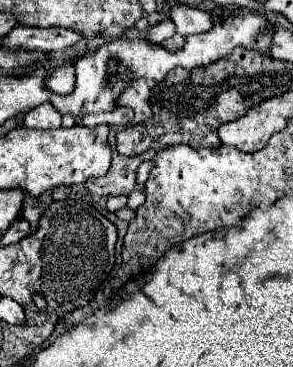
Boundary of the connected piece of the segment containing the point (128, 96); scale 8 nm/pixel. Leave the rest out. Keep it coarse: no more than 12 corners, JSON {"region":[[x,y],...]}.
{"region":[[143,77],[129,81],[117,103],[135,111],[133,121],[151,117]]}

